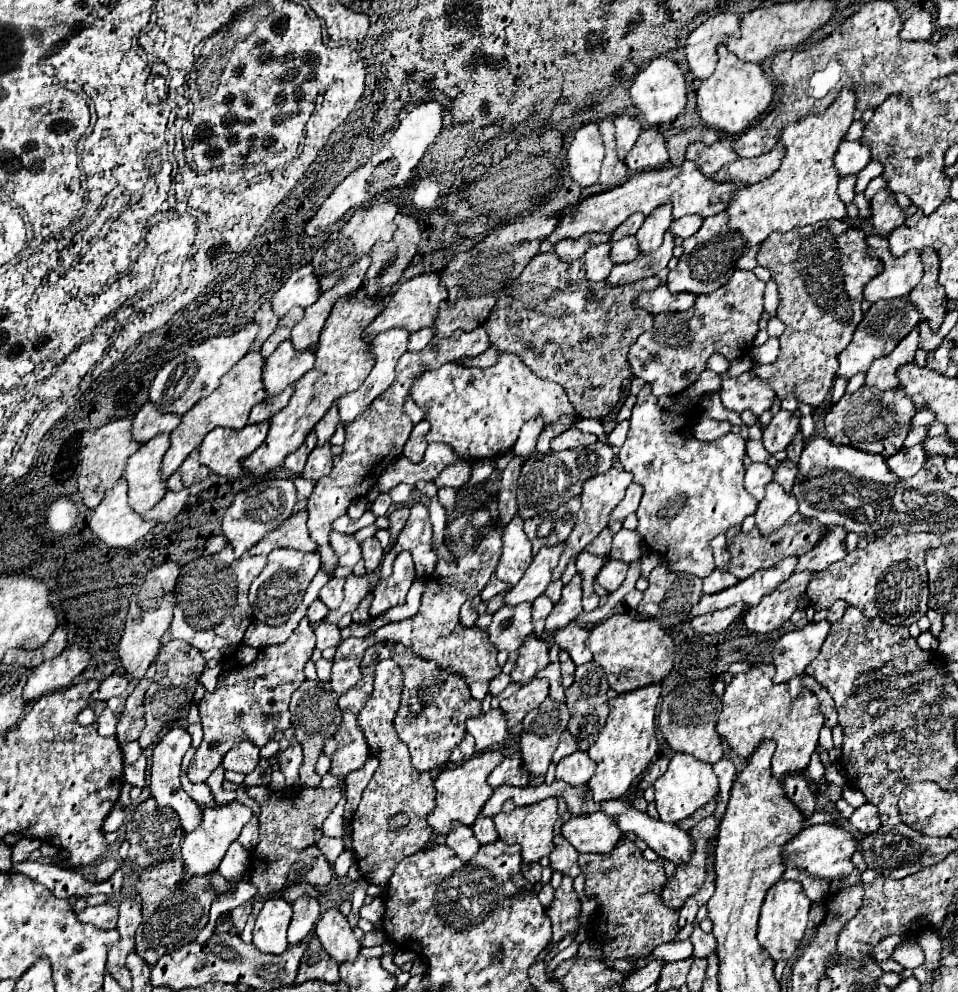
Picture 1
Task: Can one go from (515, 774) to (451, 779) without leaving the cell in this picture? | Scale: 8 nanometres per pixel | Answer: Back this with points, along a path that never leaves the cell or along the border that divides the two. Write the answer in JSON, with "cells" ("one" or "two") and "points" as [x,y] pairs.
{"cells":"two","points":[[494,789],[490,786],[490,783],[488,782],[489,775],[502,763],[502,760],[504,760],[505,758]]}

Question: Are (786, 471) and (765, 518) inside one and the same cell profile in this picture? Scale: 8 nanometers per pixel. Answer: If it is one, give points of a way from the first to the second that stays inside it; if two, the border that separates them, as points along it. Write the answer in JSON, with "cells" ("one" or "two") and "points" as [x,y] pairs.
{"cells":"two","points":[[773,481],[775,483],[780,484],[781,487],[784,487],[784,490],[786,490],[786,492],[792,493]]}

